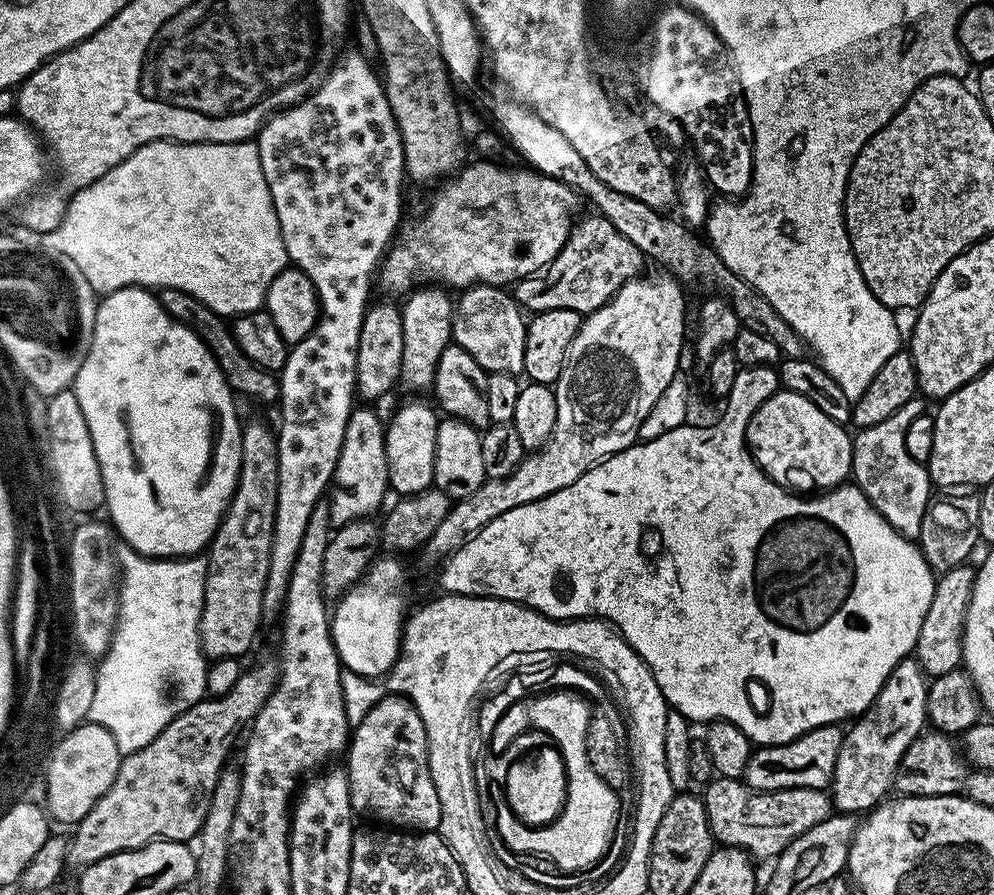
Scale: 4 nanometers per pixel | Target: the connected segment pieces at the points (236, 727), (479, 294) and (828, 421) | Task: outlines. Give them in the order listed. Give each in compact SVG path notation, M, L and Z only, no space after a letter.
M275 659L260 660L249 672L241 671L237 675L236 684L227 694L187 705L183 712L171 720L166 730L162 730L162 734L158 734L158 738L150 742L150 746L127 753L120 761L118 774L110 790L106 790L106 794L98 798L94 810L90 810L90 814L86 814L86 818L82 818L80 823L75 825L76 837L73 835L68 841L68 864L72 866L77 864L77 869L83 870L110 854L141 848L152 840L188 842L191 841L191 836L192 839L199 837L208 807L212 804L214 786L226 767L224 759L228 756L228 743L231 742L232 736L239 734L240 727L242 732L245 725L256 719L262 706L276 689L276 682L279 679L279 663Z
M474 284L459 293L452 314L452 338L485 372L510 374L519 377L526 362L525 313L503 287L495 284Z
M781 390L761 399L756 410L746 420L748 451L775 484L797 494L819 494L840 487L851 477L853 437L850 432L848 436L845 425L822 414L814 402Z

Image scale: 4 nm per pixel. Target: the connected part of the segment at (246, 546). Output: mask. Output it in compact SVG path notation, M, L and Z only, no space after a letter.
M245 423L240 434L240 477L228 510L206 549L208 569L200 615L200 645L209 661L241 658L256 640L256 630L262 625L262 598L277 506L276 432L264 424Z

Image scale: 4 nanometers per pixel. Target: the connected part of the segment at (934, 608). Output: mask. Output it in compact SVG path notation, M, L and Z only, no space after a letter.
M965 562L948 572L939 573L930 610L926 610L926 618L922 618L922 630L918 630L914 659L929 678L950 674L950 670L961 667L964 659L964 623L976 581L976 568L970 565Z

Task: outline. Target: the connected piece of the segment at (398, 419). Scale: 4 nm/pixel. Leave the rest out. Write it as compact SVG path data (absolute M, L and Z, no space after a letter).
M431 403L404 404L389 419L384 434L388 486L400 496L413 496L434 484L434 454L436 453L436 425L438 412Z

